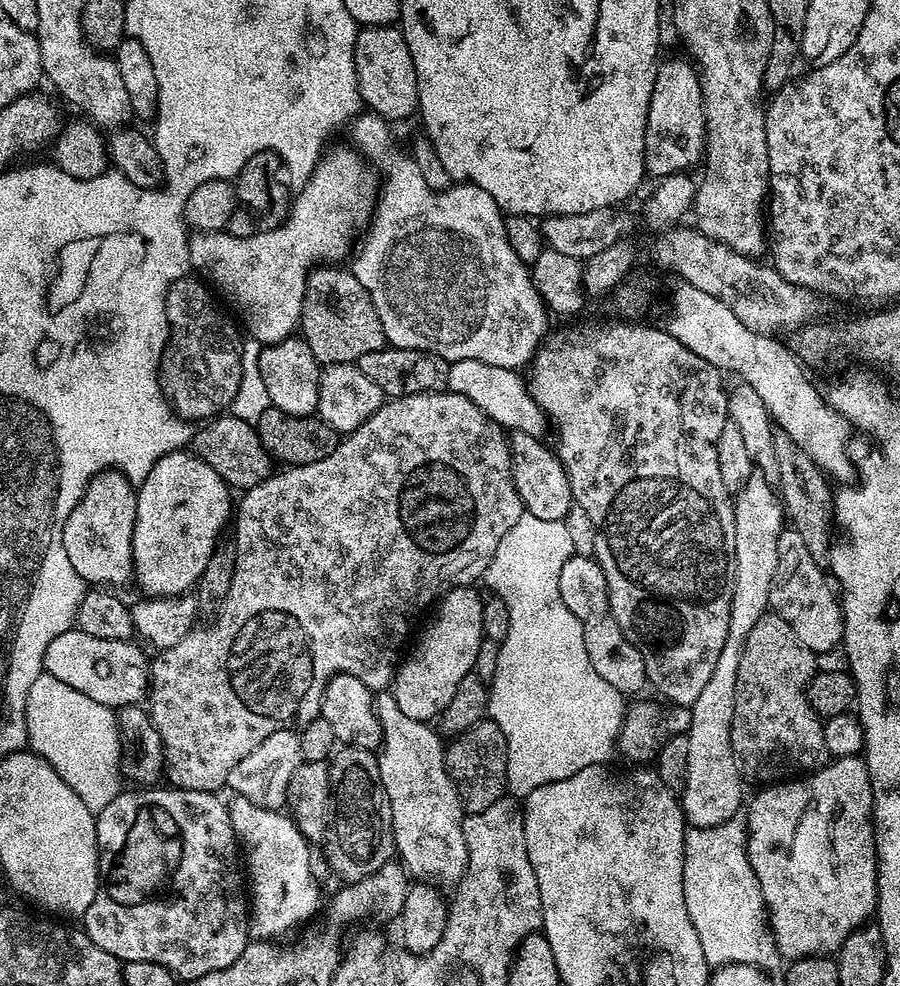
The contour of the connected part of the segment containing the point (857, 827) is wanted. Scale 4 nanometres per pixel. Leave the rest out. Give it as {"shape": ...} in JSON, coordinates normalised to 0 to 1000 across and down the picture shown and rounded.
{"shape":[[[934,767],[917,775],[916,778],[908,779],[901,785],[856,795],[846,798],[843,802],[844,804],[836,812],[832,810],[829,815],[829,824],[831,819],[831,828],[829,827],[831,869],[849,908],[849,920],[853,922],[853,938],[858,940],[867,969],[877,975],[890,974],[897,970],[923,971],[926,968],[932,967],[936,955],[940,955],[940,951],[950,941],[959,941],[973,927],[973,908],[976,907],[976,899],[973,898],[973,841],[969,838],[969,798],[967,797],[964,778],[960,776],[956,767]]]}

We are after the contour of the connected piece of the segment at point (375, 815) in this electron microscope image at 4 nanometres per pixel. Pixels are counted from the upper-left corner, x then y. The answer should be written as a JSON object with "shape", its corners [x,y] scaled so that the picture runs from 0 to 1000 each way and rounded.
{"shape":[[[378,757],[372,760],[364,780],[369,794],[369,814],[367,816],[367,835],[364,846],[358,857],[358,863],[364,867],[364,876],[379,888],[379,894],[401,892],[419,884],[438,868],[436,854],[436,823],[429,809],[429,801],[422,788],[422,773],[417,762],[408,759],[388,759]]]}

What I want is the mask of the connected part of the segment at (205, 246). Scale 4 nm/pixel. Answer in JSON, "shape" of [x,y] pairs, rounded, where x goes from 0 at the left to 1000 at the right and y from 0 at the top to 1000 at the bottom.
{"shape":[[[390,149],[387,150],[373,150],[368,154],[368,152],[361,153],[359,157],[357,157],[356,162],[351,165],[351,171],[347,173],[347,178],[344,182],[340,184],[339,187],[336,188],[328,196],[327,202],[323,204],[322,210],[320,212],[320,218],[316,220],[316,225],[310,227],[307,231],[296,231],[292,233],[284,233],[280,236],[279,239],[276,240],[261,240],[260,237],[256,237],[251,234],[248,235],[220,235],[214,234],[209,241],[209,267],[212,269],[214,273],[218,272],[223,281],[246,301],[250,300],[251,303],[254,304],[256,307],[262,311],[262,316],[267,319],[266,328],[269,330],[271,328],[270,336],[281,341],[282,344],[286,345],[286,350],[292,351],[296,349],[303,349],[304,347],[311,347],[317,345],[318,342],[326,340],[330,336],[331,330],[333,328],[333,318],[337,315],[337,300],[338,296],[341,293],[341,284],[342,279],[350,273],[352,270],[373,270],[379,266],[386,265],[388,263],[389,257],[393,252],[393,243],[391,247],[391,238],[394,237],[396,234],[399,236],[401,233],[408,232],[412,221],[413,221],[413,212],[416,210],[414,200],[411,198],[409,200],[409,176],[407,174],[407,170],[402,166],[396,166],[396,162],[398,163],[398,158],[394,153]]]}

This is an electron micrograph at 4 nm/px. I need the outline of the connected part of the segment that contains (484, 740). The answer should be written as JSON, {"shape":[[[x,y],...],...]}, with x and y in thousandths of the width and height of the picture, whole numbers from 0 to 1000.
{"shape":[[[547,729],[532,730],[511,745],[501,747],[493,760],[493,772],[517,825],[540,822],[540,817],[549,817],[561,806],[564,797],[562,748]]]}

